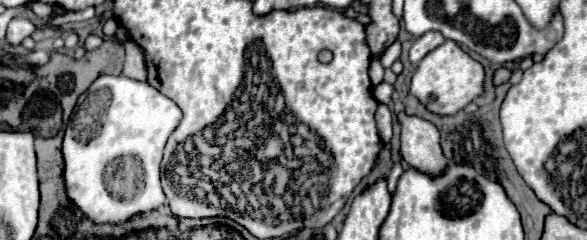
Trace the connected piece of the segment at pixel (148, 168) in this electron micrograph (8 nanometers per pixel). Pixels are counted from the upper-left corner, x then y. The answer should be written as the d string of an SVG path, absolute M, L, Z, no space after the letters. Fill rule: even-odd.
M100 75L92 85L90 89L78 99L78 105L72 113L72 119L66 127L66 135L64 135L64 147L62 147L62 153L64 153L64 161L66 161L66 171L64 171L64 179L66 179L66 191L68 191L68 197L84 211L84 215L94 221L94 223L122 223L122 221L128 221L132 219L134 215L138 213L144 213L144 211L152 211L160 205L166 203L166 197L164 197L164 191L160 187L160 161L162 161L162 151L164 151L164 145L170 137L170 133L178 127L178 123L182 121L182 111L180 107L168 99L166 95L162 95L158 89L154 89L152 85L148 85L148 81L136 81L136 79L130 79L130 77L124 77L124 75ZM96 107L104 107L104 111L96 117Z

